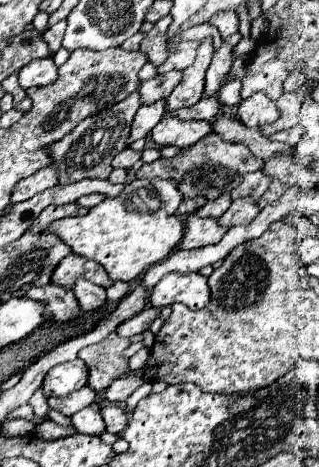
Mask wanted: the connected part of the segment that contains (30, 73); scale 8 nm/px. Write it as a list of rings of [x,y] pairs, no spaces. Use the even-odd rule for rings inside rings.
[[[51,57],[47,59],[33,59],[31,63],[27,63],[21,71],[19,71],[19,85],[23,89],[29,89],[29,87],[43,87],[43,85],[49,85],[57,79],[57,67],[53,63]]]

